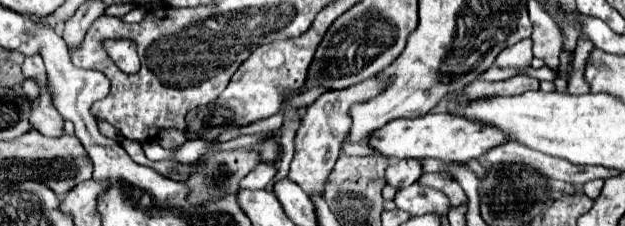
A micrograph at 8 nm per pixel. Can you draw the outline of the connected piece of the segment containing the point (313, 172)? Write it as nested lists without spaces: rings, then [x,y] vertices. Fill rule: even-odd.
[[[371,77],[367,81],[361,81],[359,85],[347,87],[343,91],[327,91],[313,105],[307,107],[305,117],[301,119],[301,125],[295,135],[295,155],[293,155],[291,171],[289,171],[291,181],[297,183],[307,195],[323,195],[327,177],[333,171],[341,145],[347,139],[347,133],[351,127],[351,117],[347,117],[347,109],[353,103],[371,99],[375,93],[379,93],[381,87],[383,85],[379,85],[379,79]]]

